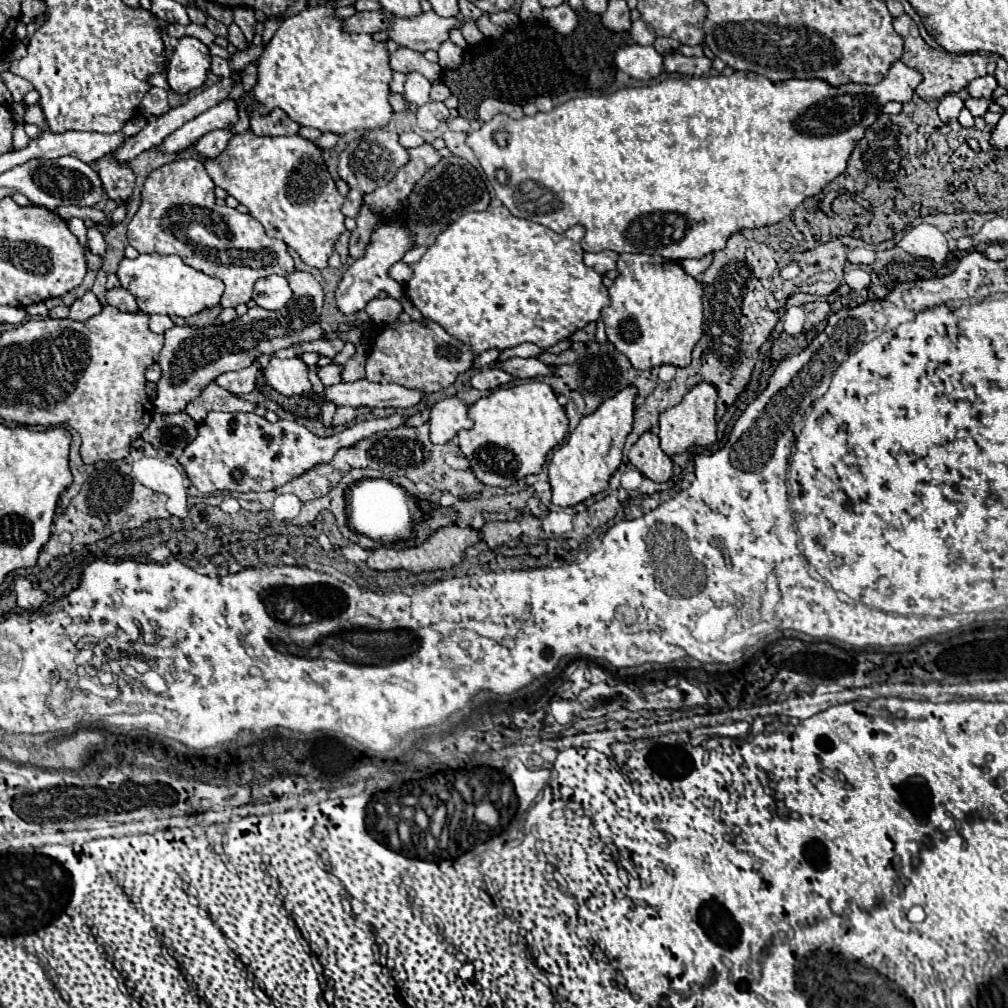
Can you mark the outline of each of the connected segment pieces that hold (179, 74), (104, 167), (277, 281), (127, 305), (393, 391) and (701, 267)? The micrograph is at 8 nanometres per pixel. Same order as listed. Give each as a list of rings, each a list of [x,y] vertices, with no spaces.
[[[180,38],[174,54],[166,68],[166,78],[170,90],[178,94],[188,94],[206,82],[210,70],[210,50],[198,38]]]
[[[104,156],[94,162],[94,168],[98,170],[104,190],[110,200],[128,204],[132,190],[134,190],[134,172],[126,164],[118,164],[112,156]]]
[[[272,274],[254,284],[252,300],[264,310],[280,310],[292,298],[292,290],[284,276]]]
[[[120,286],[108,290],[106,300],[108,300],[110,306],[114,306],[114,308],[118,308],[118,310],[122,310],[122,312],[130,312],[130,314],[140,312],[140,308],[138,308],[138,304],[136,304],[136,298],[134,298],[128,290],[124,290],[124,288],[120,288]]]
[[[366,378],[328,386],[324,396],[336,406],[372,406],[372,408],[408,408],[424,400],[422,390],[408,390],[400,384],[374,384]]]
[[[704,256],[704,258],[698,258],[698,260],[682,260],[680,266],[684,266],[684,272],[692,278],[700,278],[700,274],[712,264],[712,256]]]

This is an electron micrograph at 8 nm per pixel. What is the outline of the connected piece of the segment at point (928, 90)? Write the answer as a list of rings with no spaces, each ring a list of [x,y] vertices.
[[[902,14],[902,16],[894,18],[892,24],[894,24],[894,30],[898,32],[898,36],[902,36],[902,40],[904,40],[904,52],[902,52],[900,60],[908,68],[914,68],[914,70],[918,70],[922,74],[922,82],[916,86],[916,94],[926,102],[934,102],[934,100],[940,100],[946,94],[960,92],[974,78],[994,74],[994,70],[996,70],[996,64],[994,64],[994,60],[990,60],[990,56],[984,56],[984,54],[978,54],[978,52],[974,52],[974,54],[950,54],[946,50],[930,48],[922,40],[916,22],[908,14]]]

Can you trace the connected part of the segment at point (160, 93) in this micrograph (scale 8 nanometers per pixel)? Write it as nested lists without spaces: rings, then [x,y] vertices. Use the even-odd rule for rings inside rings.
[[[152,88],[148,90],[148,94],[142,98],[142,106],[140,106],[146,114],[154,114],[154,116],[162,116],[170,110],[168,106],[168,98],[166,98],[166,90],[164,88]]]

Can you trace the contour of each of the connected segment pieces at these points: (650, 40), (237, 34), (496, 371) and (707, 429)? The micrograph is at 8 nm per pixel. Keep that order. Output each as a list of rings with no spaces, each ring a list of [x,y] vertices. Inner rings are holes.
[[[642,20],[632,22],[630,36],[632,36],[632,40],[634,40],[636,44],[654,44],[654,38],[656,38],[654,32],[652,32],[652,28],[650,28],[646,22],[642,22]]]
[[[232,24],[230,28],[230,34],[228,34],[228,40],[238,48],[238,50],[246,50],[248,48],[248,42],[246,42],[246,38],[244,38],[244,34],[242,34],[242,30],[236,26],[236,24]]]
[[[484,368],[484,370],[476,370],[476,374],[472,376],[472,386],[476,390],[494,390],[498,386],[510,384],[512,380],[514,376],[500,368]]]
[[[702,382],[694,386],[680,404],[668,408],[660,414],[660,448],[670,458],[676,454],[682,454],[690,446],[710,446],[716,440],[716,388]]]

